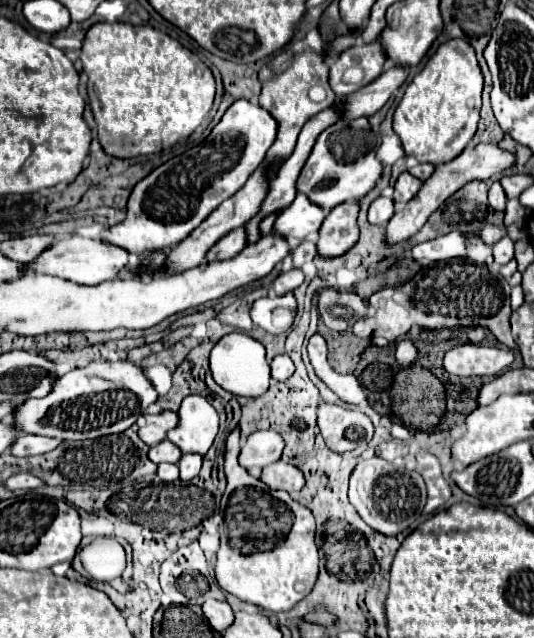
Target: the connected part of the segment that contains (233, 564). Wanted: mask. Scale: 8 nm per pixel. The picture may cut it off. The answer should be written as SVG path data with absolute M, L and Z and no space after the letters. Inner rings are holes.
M297 503L297 525L285 523L275 525L275 521L265 519L265 531L273 527L271 539L277 539L277 545L269 551L255 551L251 555L239 553L235 547L229 545L227 535L221 539L221 549L217 553L215 577L227 593L235 595L241 601L253 603L265 611L281 613L291 611L301 599L305 599L319 575L319 553L315 545L315 519L313 513ZM277 527L277 529L275 529Z

